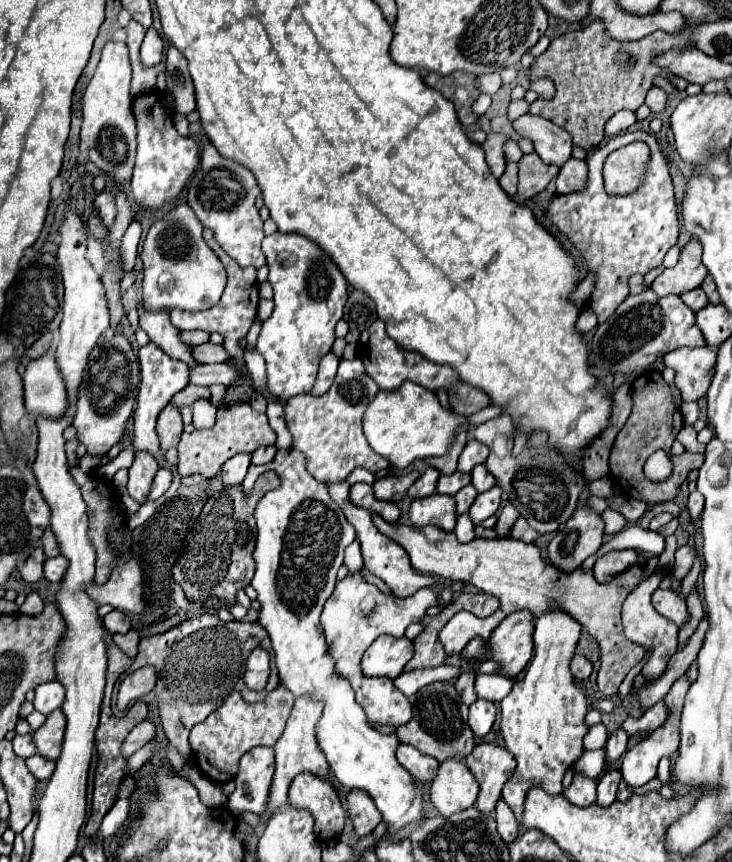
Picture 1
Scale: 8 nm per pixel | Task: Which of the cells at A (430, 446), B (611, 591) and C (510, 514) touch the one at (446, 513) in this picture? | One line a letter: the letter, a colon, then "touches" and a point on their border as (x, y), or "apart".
A: apart
B: touches (433, 525)
C: apart

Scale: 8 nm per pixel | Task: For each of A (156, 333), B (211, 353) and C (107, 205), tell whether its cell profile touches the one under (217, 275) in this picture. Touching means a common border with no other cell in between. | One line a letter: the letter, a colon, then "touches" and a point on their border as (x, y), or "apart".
A: touches (153, 310)
B: apart
C: apart

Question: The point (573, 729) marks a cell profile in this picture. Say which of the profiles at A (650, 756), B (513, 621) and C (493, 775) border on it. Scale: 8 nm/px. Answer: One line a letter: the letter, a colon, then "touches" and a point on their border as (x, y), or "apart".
A: apart
B: touches (533, 643)
C: touches (513, 769)

